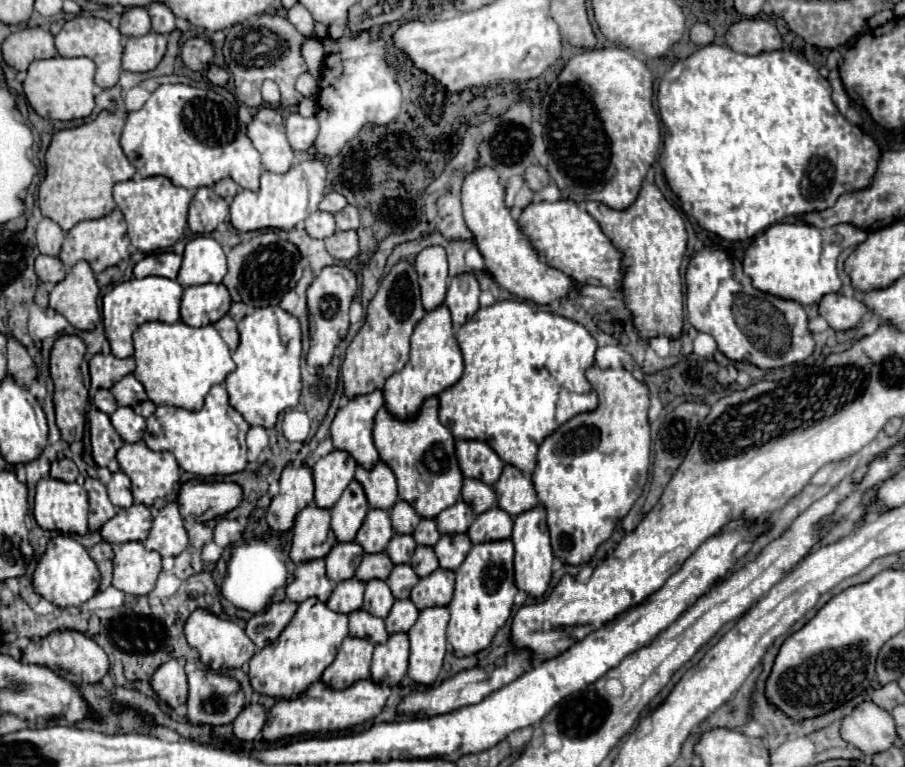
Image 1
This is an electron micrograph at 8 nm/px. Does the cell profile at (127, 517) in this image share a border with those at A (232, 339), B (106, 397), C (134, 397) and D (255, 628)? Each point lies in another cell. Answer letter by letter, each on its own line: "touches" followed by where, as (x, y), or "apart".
A: apart
B: apart
C: apart
D: apart

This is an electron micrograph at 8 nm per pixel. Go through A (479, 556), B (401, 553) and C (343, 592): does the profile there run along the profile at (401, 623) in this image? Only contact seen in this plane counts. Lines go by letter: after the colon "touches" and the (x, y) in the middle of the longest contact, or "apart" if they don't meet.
A: apart
B: apart
C: apart

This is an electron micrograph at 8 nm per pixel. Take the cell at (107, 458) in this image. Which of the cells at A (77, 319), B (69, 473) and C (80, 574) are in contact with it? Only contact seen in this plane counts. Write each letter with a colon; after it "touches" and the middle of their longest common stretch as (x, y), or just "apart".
A: apart
B: apart
C: apart

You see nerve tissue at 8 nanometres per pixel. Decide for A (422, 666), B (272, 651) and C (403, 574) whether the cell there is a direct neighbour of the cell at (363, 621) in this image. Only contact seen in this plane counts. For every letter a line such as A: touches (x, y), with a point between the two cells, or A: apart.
A: apart
B: touches (347, 625)
C: apart

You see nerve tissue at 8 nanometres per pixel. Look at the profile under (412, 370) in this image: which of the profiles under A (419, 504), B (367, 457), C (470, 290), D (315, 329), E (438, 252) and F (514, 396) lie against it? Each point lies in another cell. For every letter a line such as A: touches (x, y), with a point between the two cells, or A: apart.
A: touches (413, 413)
B: touches (383, 396)
C: touches (450, 315)
D: apart
E: touches (435, 307)
F: touches (463, 363)

